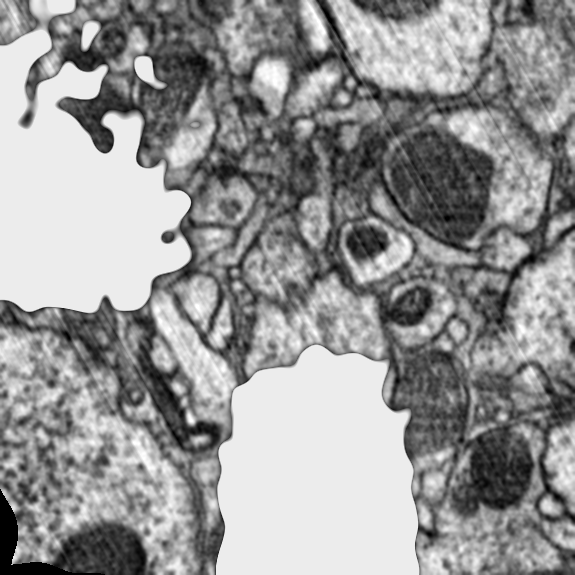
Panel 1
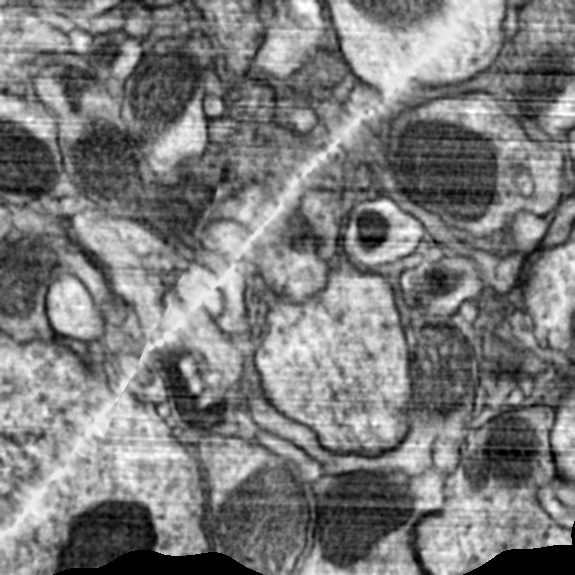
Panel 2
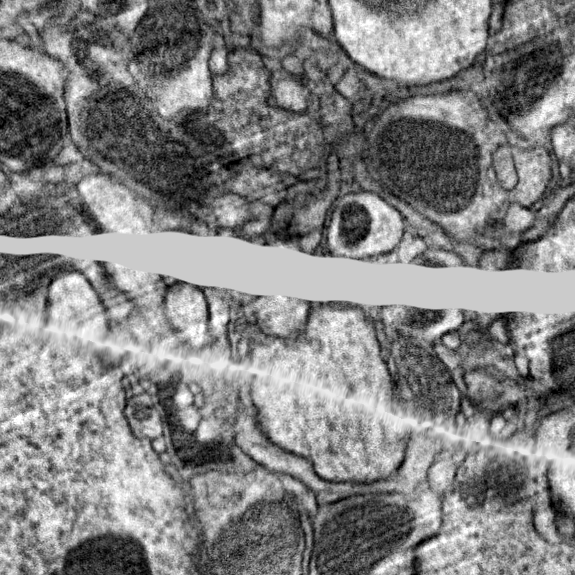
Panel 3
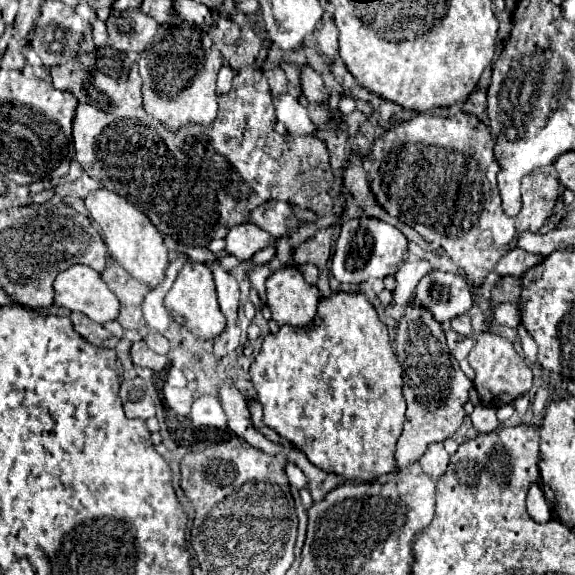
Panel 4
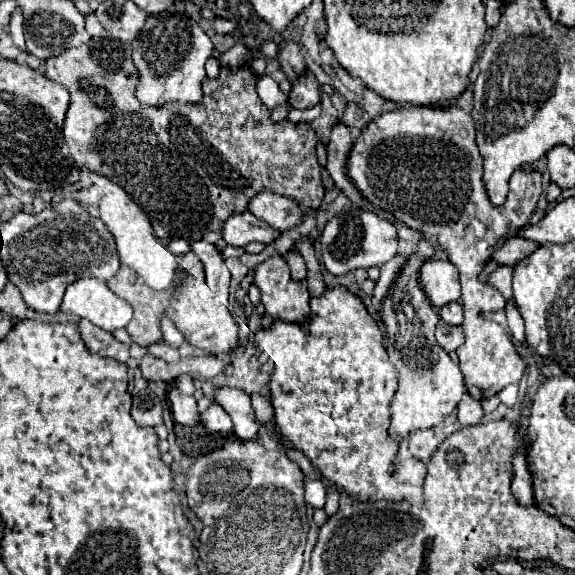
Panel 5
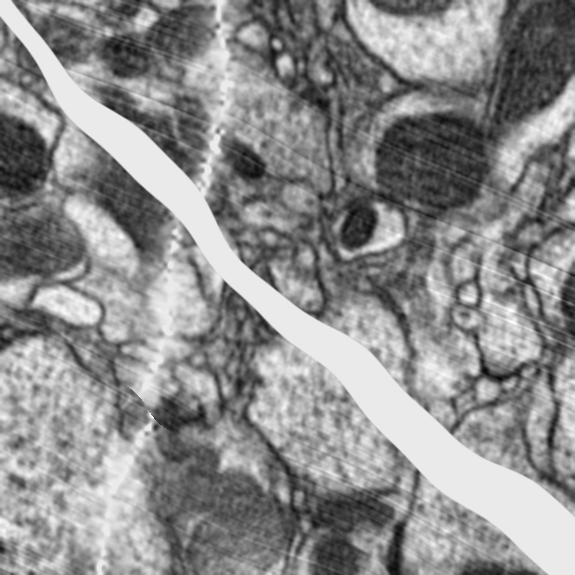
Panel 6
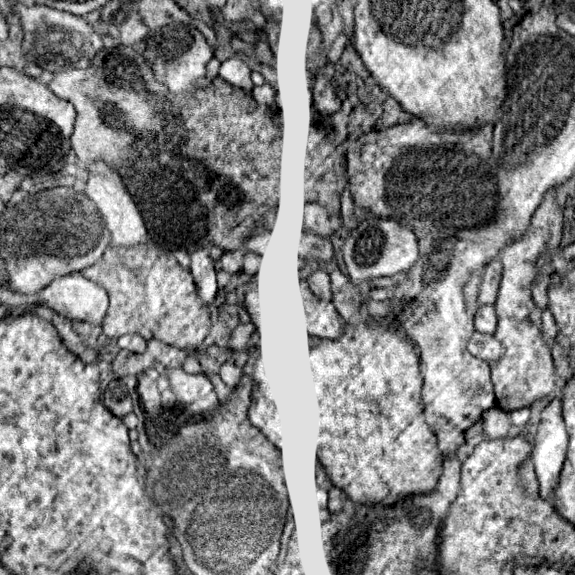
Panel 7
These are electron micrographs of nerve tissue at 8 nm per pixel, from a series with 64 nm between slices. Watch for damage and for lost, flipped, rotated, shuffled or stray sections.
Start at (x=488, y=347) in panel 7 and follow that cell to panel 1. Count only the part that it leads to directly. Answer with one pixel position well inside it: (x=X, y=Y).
(x=442, y=344)

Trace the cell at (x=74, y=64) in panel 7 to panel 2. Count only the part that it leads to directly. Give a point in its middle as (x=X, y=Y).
(x=24, y=44)

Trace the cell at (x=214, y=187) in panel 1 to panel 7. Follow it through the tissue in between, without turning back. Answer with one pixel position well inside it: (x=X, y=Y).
(x=315, y=218)

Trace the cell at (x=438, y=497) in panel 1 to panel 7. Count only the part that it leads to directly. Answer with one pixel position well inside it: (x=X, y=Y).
(x=451, y=437)

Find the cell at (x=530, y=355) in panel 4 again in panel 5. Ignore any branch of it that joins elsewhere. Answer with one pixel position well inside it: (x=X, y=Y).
(x=514, y=320)

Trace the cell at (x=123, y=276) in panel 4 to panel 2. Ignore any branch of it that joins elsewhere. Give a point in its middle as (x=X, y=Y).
(x=115, y=310)

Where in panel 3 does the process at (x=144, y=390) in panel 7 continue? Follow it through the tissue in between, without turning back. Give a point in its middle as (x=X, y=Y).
(x=190, y=418)

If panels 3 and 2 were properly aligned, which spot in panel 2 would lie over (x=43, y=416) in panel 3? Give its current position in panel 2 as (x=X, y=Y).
(x=27, y=415)

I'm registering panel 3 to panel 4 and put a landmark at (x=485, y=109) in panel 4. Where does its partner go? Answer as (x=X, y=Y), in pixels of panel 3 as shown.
(x=479, y=89)

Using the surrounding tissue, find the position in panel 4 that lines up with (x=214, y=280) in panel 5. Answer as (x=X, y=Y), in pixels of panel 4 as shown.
(x=225, y=290)

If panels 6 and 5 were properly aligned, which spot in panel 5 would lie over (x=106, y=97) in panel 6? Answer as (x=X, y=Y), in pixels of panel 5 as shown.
(x=96, y=96)

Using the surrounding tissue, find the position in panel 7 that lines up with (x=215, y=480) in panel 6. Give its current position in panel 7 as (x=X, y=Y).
(x=206, y=464)

